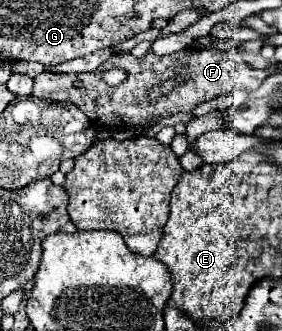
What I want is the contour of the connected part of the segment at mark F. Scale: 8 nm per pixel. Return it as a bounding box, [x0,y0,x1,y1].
[34,48,264,130]

